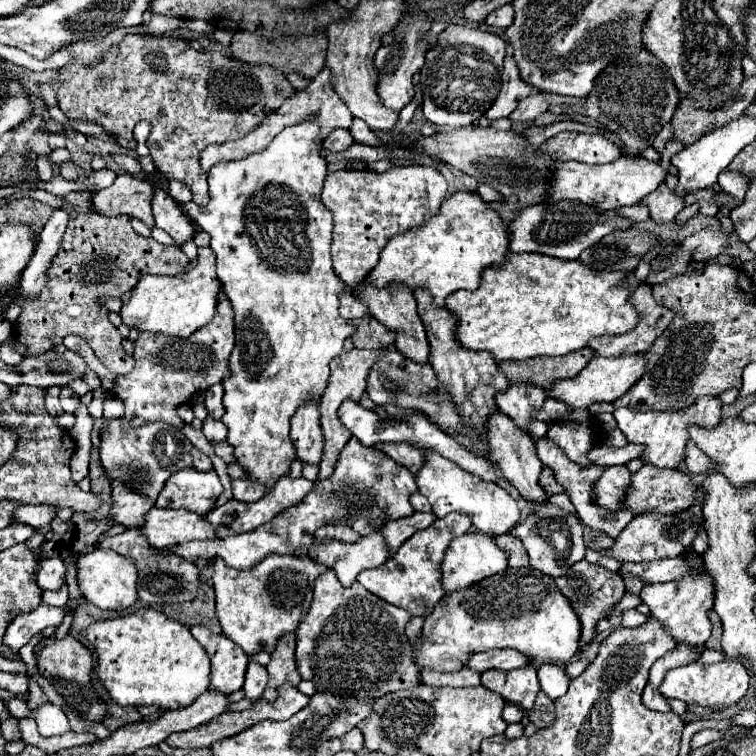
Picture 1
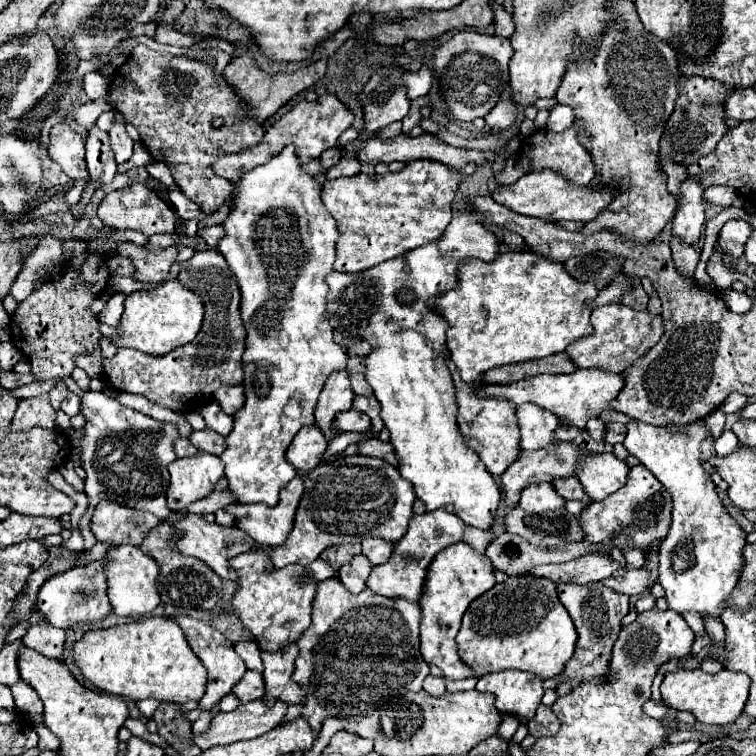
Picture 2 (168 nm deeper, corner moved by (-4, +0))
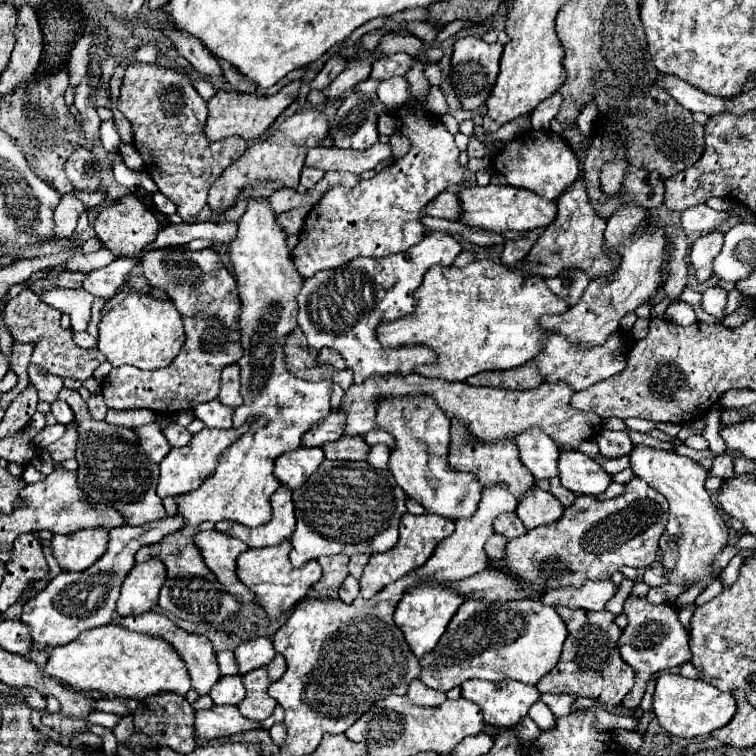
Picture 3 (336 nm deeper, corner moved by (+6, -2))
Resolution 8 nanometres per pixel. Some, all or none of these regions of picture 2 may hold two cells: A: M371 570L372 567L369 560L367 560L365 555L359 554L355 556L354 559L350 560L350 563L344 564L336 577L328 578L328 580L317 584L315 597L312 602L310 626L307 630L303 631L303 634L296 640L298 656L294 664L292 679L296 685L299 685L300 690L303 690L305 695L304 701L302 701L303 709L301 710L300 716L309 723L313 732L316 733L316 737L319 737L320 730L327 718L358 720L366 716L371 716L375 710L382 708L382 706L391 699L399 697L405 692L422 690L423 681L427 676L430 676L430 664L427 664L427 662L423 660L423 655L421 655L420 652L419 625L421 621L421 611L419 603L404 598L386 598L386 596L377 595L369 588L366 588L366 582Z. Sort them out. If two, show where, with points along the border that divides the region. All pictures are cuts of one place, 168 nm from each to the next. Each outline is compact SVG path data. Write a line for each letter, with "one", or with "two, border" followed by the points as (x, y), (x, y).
A: two, border (337, 576), (342, 585), (352, 593), (355, 594), (365, 589)

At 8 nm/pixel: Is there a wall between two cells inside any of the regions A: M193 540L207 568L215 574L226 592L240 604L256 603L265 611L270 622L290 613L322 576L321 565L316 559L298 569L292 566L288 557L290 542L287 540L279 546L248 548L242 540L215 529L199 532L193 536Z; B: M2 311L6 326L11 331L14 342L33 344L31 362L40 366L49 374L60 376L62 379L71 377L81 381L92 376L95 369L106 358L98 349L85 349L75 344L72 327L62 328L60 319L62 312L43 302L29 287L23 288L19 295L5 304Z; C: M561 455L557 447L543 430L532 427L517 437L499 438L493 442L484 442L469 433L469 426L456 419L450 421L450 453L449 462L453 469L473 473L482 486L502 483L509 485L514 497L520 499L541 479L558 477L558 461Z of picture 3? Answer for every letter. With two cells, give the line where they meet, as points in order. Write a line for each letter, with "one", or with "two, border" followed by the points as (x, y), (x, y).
A: two, border (248, 549), (235, 559), (235, 572), (238, 579), (253, 595), (254, 602)
B: one
C: two, border (514, 437), (520, 462), (536, 480)

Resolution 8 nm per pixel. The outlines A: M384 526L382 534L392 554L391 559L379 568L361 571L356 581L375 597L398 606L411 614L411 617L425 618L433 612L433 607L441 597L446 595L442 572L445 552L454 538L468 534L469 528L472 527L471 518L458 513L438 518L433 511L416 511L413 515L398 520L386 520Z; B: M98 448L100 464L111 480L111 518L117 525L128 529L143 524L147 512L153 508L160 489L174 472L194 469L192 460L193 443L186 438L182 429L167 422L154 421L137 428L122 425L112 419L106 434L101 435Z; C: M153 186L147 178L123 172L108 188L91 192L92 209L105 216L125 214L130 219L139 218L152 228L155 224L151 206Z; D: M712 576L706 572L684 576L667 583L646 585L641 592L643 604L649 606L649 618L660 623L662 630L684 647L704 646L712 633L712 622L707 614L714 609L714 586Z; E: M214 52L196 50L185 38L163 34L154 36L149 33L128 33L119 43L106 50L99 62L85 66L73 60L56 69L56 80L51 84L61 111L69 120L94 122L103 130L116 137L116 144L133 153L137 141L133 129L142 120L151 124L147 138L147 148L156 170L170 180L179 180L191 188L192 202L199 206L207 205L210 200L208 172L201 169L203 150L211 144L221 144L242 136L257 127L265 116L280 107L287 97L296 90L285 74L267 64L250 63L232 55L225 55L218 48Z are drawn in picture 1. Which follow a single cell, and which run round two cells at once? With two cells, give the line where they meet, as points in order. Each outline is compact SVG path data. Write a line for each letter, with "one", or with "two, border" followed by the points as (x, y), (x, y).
A: two, border (438, 519), (428, 526), (415, 531), (392, 554)
B: two, border (111, 481), (114, 478), (118, 478), (146, 494), (153, 501)
C: one
D: one
E: one

